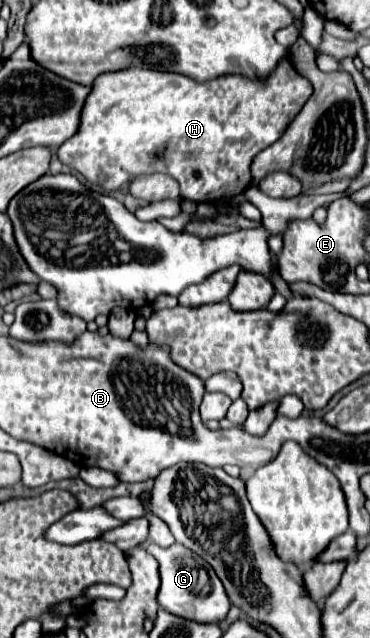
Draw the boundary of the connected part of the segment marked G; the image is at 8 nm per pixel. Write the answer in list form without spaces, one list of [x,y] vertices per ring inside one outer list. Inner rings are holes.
[[[174,544],[168,548],[168,558],[156,558],[156,560],[160,564],[160,578],[162,578],[162,586],[158,592],[160,608],[196,622],[222,622],[226,618],[230,610],[230,600],[226,596],[226,590],[220,578],[216,576],[214,568],[206,564],[198,554],[190,552],[182,544]]]

